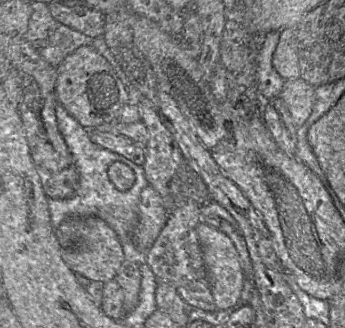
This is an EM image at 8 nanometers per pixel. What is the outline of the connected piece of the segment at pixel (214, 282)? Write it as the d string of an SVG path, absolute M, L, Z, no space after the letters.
M202 219L198 223L196 231L216 307L219 310L225 310L238 306L245 276L235 245L227 234L222 232L219 228L202 221Z

